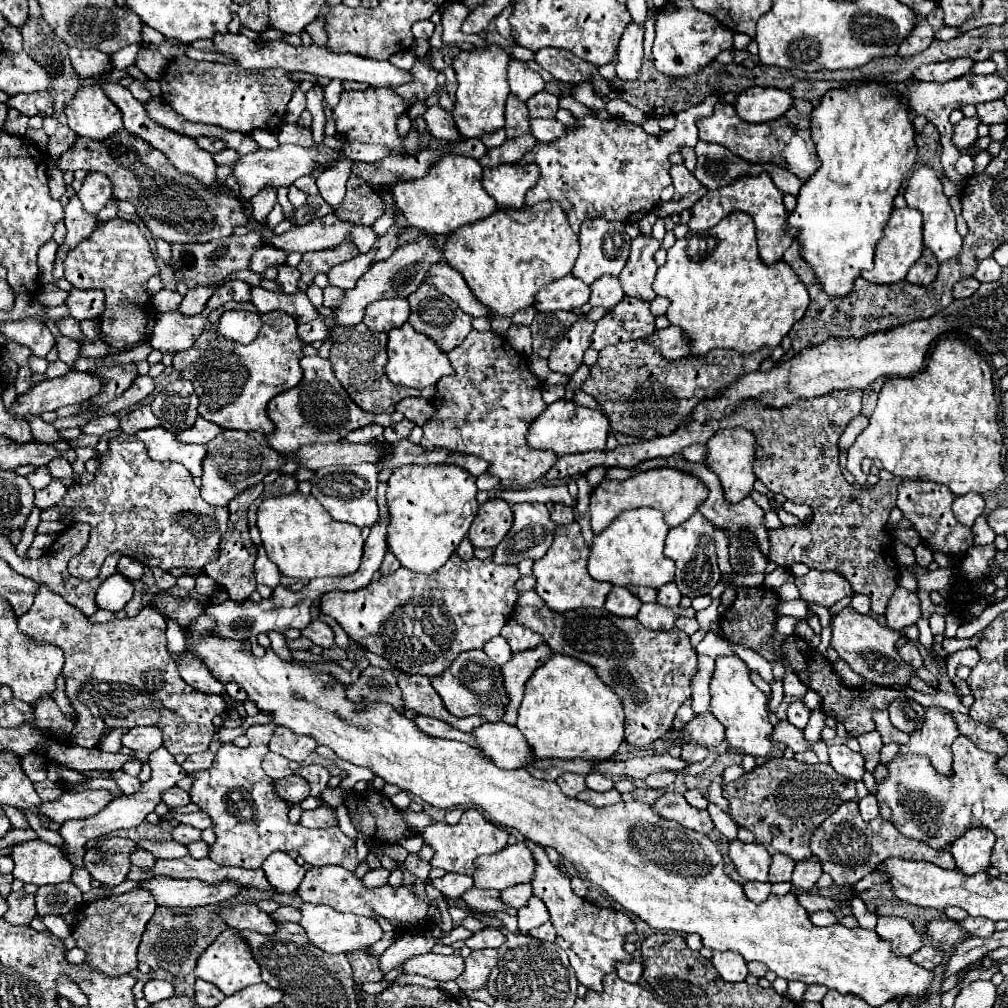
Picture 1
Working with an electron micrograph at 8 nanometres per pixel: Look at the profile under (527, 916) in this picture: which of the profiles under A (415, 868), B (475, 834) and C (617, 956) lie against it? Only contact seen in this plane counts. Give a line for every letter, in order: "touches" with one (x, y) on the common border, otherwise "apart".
A: apart
B: apart
C: touches (544, 905)

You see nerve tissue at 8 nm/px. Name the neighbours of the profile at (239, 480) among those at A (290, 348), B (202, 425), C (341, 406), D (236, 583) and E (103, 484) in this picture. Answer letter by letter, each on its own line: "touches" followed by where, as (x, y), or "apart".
A: touches (237, 429)
B: touches (214, 436)
C: touches (276, 450)
D: touches (243, 491)
E: touches (208, 502)

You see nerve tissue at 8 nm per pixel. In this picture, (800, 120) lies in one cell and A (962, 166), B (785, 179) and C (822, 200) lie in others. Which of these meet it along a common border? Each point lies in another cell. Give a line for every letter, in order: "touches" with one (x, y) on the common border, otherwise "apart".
A: apart
B: apart
C: touches (810, 116)

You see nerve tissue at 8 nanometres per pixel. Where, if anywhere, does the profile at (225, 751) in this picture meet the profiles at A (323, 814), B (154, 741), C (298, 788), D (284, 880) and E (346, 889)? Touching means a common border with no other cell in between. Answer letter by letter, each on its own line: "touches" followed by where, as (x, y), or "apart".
A: touches (315, 828)
B: apart
C: touches (276, 794)
D: touches (271, 853)
E: touches (334, 865)

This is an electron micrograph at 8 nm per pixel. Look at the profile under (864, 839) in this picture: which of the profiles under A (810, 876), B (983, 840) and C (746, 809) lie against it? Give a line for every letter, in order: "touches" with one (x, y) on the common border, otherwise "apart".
A: touches (818, 862)
B: touches (953, 858)
C: touches (825, 819)

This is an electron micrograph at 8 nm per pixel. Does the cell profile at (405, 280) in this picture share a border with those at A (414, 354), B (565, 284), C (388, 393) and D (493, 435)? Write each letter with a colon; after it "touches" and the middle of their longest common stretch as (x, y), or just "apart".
A: apart
B: apart
C: touches (349, 325)
D: apart

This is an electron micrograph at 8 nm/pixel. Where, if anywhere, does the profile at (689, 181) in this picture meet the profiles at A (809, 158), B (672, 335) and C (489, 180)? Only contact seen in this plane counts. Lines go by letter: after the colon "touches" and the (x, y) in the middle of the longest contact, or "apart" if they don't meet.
A: apart
B: apart
C: apart

